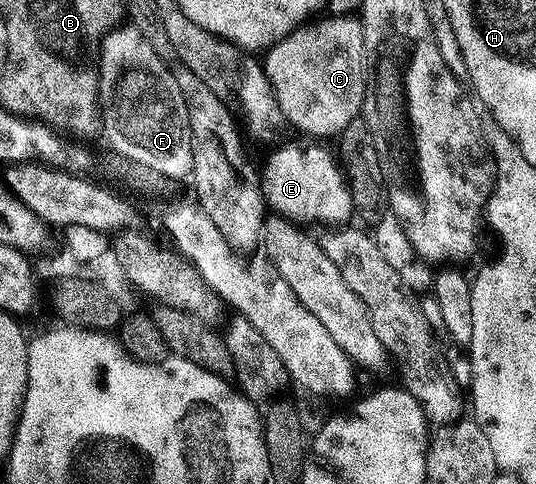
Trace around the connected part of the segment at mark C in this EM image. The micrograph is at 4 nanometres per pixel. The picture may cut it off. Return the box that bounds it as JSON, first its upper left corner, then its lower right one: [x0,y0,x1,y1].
[264,16,368,140]

